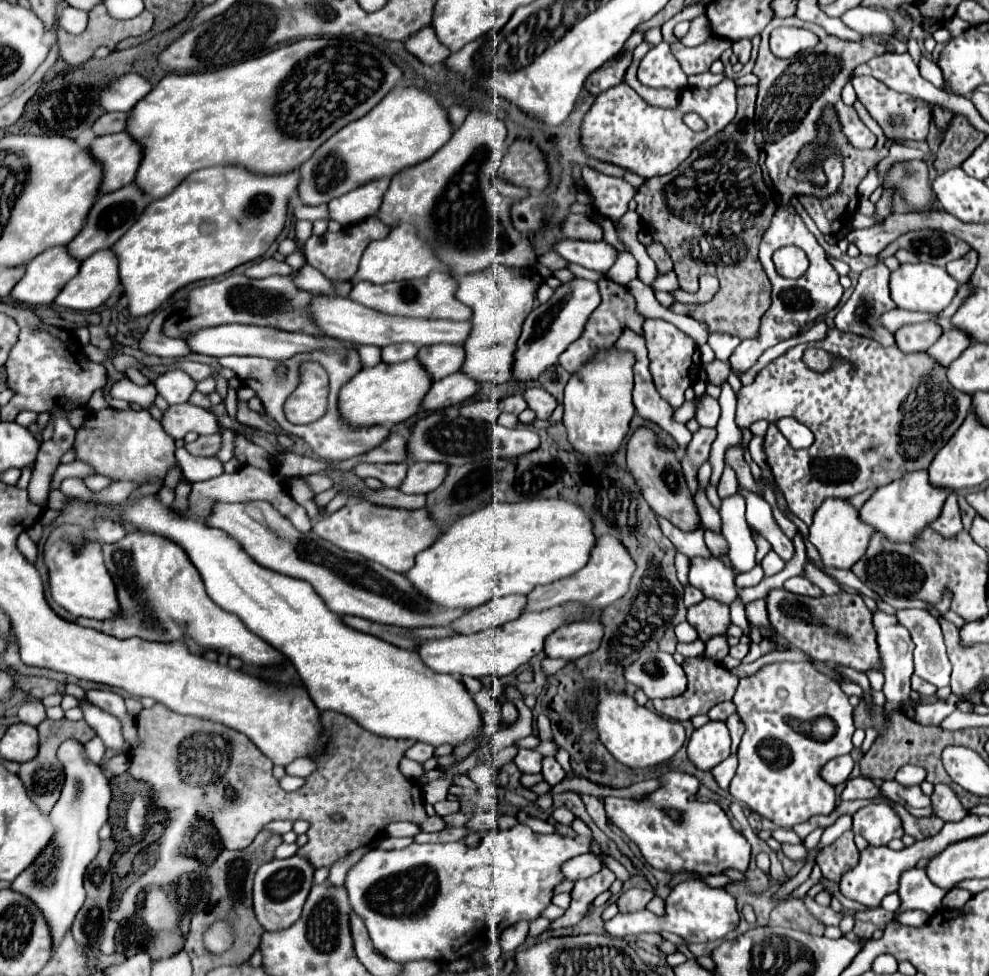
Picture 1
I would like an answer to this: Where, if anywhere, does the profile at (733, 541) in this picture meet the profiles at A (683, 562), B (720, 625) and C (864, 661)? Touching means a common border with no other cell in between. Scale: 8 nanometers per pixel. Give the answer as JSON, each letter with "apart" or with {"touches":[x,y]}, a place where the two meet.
{"A":"apart","B":"apart","C":"apart"}

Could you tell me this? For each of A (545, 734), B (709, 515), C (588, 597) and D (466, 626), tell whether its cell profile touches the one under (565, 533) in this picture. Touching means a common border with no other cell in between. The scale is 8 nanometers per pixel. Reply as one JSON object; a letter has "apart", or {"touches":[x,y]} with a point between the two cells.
{"A":"apart","B":"apart","C":{"touches":[566,576]},"D":{"touches":[494,598]}}

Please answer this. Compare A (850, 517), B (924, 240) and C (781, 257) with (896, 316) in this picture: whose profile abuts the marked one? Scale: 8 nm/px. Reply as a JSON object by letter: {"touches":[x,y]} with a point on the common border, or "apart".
{"A":"apart","B":"apart","C":"apart"}

